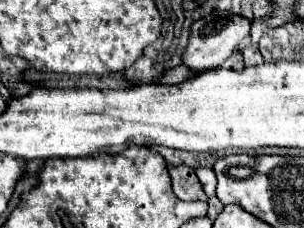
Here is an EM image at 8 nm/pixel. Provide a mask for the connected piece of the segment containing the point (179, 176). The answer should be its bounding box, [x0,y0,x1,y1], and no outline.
[170,165,208,201]

